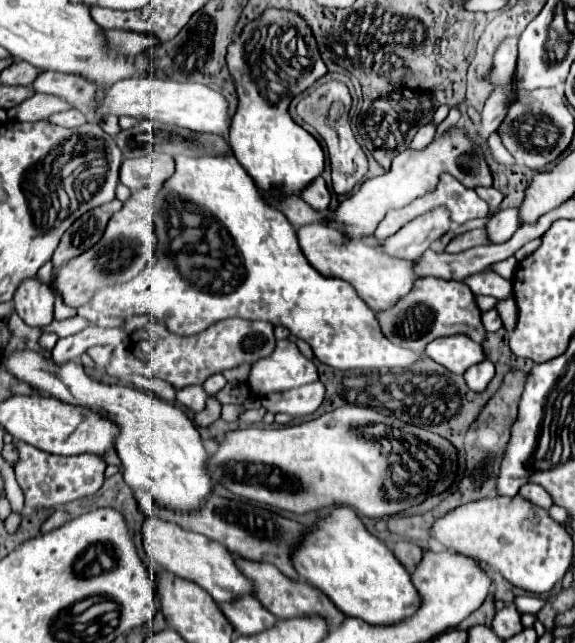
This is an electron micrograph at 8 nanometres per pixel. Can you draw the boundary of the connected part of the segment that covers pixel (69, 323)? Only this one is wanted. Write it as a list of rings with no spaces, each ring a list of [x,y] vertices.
[[[80,316],[74,318],[66,318],[66,320],[52,320],[50,324],[46,324],[46,328],[42,328],[42,332],[52,332],[56,336],[68,336],[68,334],[76,334],[80,330],[84,330],[88,326],[88,322]]]

